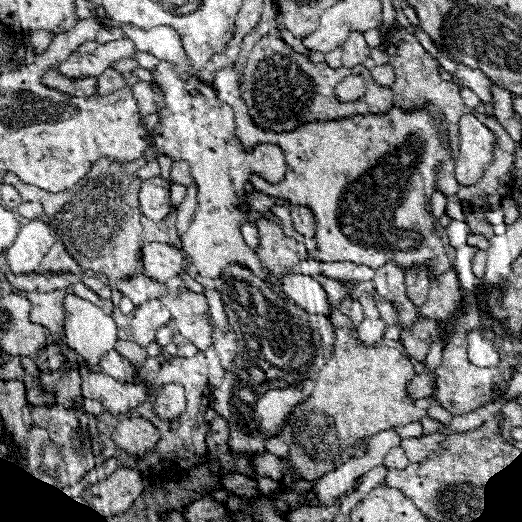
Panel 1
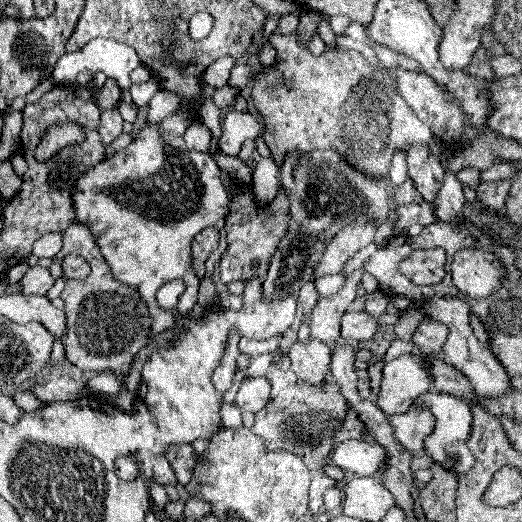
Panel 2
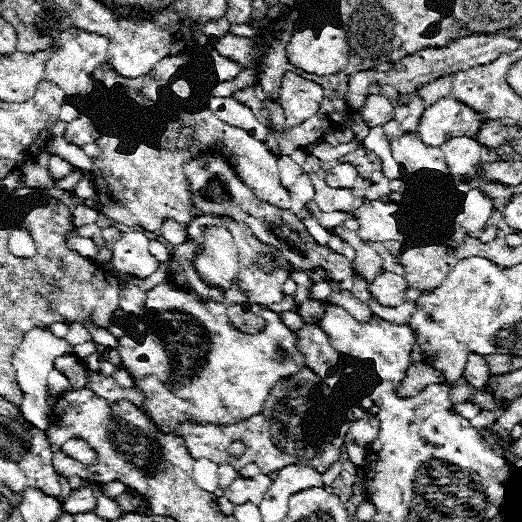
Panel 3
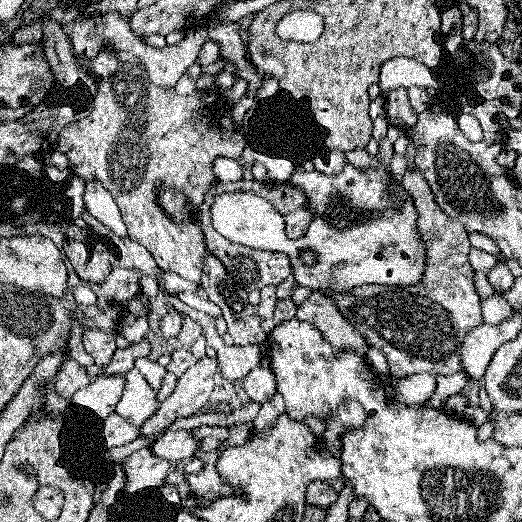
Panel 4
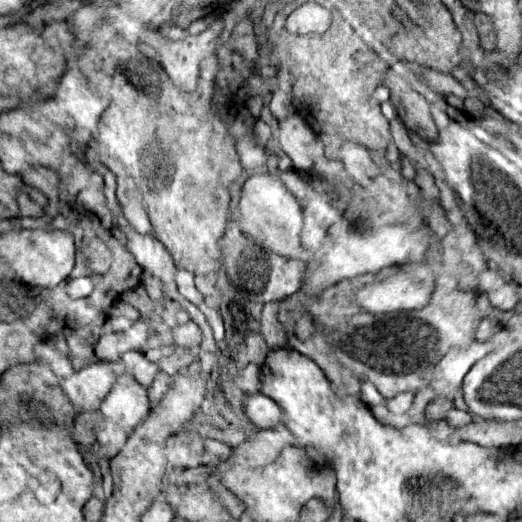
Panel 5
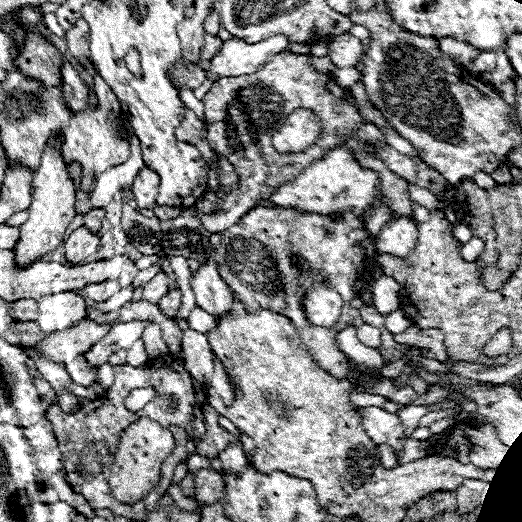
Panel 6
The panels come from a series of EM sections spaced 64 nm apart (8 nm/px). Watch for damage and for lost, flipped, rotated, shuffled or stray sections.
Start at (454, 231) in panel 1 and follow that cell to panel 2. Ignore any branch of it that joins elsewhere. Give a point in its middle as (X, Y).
(129, 112)

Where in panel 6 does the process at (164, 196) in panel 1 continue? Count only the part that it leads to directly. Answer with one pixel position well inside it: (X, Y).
(145, 186)

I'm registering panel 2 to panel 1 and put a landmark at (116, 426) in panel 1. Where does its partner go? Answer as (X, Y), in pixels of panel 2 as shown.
(477, 294)

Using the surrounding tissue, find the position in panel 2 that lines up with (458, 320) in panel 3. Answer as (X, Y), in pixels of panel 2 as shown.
(242, 477)

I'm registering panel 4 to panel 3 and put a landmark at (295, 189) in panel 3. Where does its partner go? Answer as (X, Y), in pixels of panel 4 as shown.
(179, 287)

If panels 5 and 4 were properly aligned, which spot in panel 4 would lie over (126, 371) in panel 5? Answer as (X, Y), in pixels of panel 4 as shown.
(139, 377)

